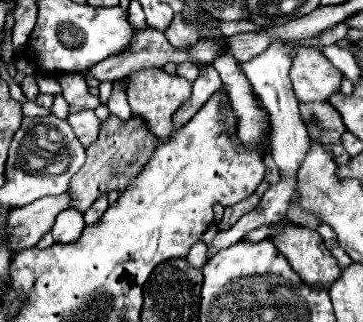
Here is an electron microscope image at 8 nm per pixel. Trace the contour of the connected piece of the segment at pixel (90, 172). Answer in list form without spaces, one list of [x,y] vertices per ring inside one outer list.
[[[110,116],[102,124],[98,140],[86,150],[86,154],[88,154],[86,164],[70,180],[70,192],[74,196],[72,206],[80,208],[80,212],[84,212],[86,208],[92,206],[96,196],[108,194],[110,190],[124,192],[124,188],[140,174],[142,166],[150,160],[156,146],[158,146],[156,136],[152,136],[144,128],[142,120],[132,118],[126,124],[120,124],[120,120],[116,120],[116,116]]]

